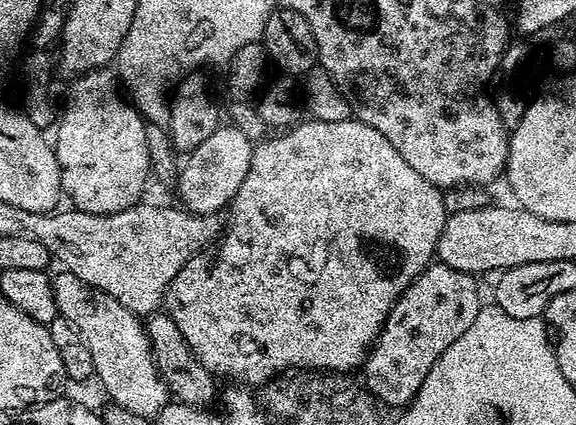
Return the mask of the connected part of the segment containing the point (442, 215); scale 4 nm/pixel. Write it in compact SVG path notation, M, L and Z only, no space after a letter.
M309 118L280 134L262 139L253 149L243 184L239 186L233 200L229 201L227 215L229 220L227 216L227 223L215 247L191 257L187 266L175 274L165 296L164 307L175 326L179 326L179 334L183 334L187 346L193 351L193 357L214 377L230 376L233 379L230 381L241 386L265 384L276 372L289 372L292 368L312 370L317 374L349 374L352 368L360 369L377 343L389 311L397 299L422 270L434 263L437 243L447 219L442 189L427 182L423 174L416 172L401 157L399 150L395 150L395 146L391 146L391 142L379 134L379 130L371 130L371 126L356 118L343 122L323 122Z

